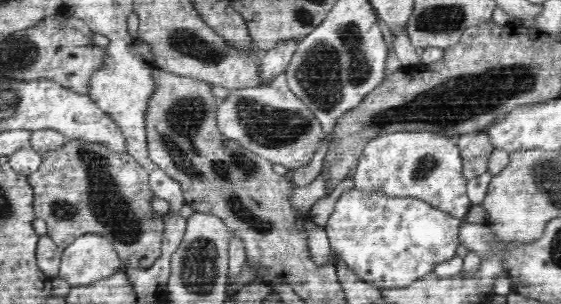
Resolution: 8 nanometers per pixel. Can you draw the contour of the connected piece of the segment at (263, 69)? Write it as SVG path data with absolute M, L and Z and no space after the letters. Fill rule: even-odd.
M295 38L292 40L280 41L274 49L265 52L265 57L260 61L260 78L262 78L261 85L268 85L272 81L276 81L280 77L279 73L284 71L293 53L296 51L298 42L302 38Z

